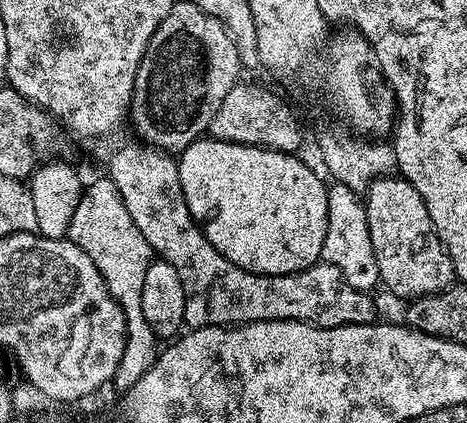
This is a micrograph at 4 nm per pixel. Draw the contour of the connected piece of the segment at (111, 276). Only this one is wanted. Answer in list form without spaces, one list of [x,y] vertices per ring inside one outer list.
[[[108,178],[101,179],[95,184],[85,185],[76,206],[76,214],[72,216],[68,238],[80,250],[84,250],[84,254],[88,254],[88,258],[98,267],[108,290],[126,315],[124,358],[120,358],[120,366],[118,373],[114,375],[113,383],[129,386],[136,383],[152,367],[160,351],[159,337],[154,335],[152,326],[148,326],[140,306],[144,274],[150,265],[152,253],[144,234],[136,230],[136,222],[132,222],[132,214],[128,214],[116,186]]]

